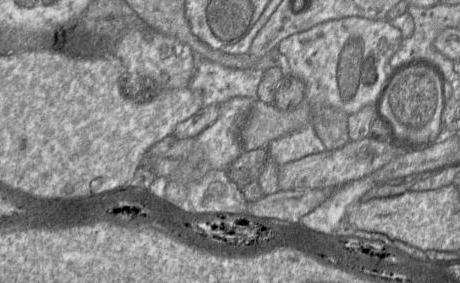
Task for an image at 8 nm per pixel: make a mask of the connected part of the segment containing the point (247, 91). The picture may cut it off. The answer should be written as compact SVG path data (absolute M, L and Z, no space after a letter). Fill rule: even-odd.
M198 59L195 74L188 87L198 92L202 98L203 107L220 105L234 97L247 97L257 100L258 86L263 78L259 70L232 69L208 60Z

